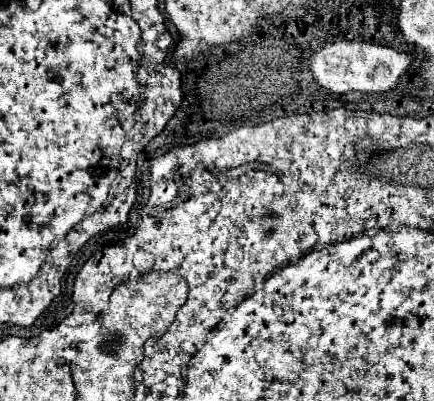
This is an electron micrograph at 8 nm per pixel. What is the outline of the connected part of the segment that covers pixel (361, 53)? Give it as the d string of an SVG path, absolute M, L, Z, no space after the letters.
M335 42L327 44L323 50L315 52L311 58L311 72L315 80L335 92L335 94L347 94L347 92L387 92L397 86L401 76L409 70L413 54L397 52L389 46L377 46L377 44L365 44L365 42Z

